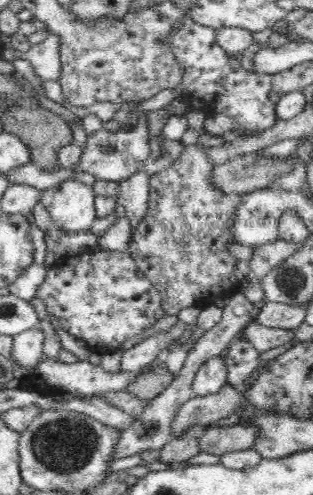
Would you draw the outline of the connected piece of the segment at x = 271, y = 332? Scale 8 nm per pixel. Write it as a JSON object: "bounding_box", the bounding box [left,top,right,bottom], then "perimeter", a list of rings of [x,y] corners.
{"bounding_box":[242,318,296,353],"perimeter":[[[255,318],[244,329],[242,338],[247,339],[260,353],[285,345],[293,339],[296,330],[285,330],[260,325]]]}

